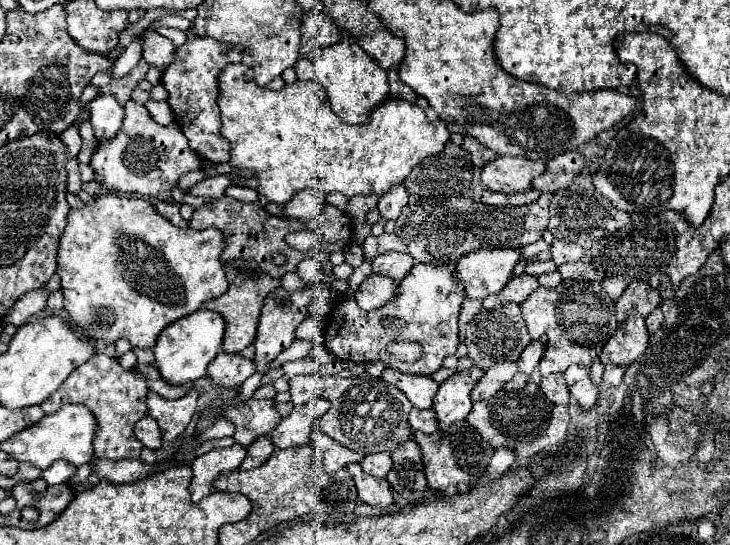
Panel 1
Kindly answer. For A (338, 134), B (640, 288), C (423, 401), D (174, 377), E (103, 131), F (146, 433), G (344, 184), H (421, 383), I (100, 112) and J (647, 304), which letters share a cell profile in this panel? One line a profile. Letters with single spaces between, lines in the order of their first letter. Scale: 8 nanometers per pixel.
A G
B J
C H
D
E I
F

